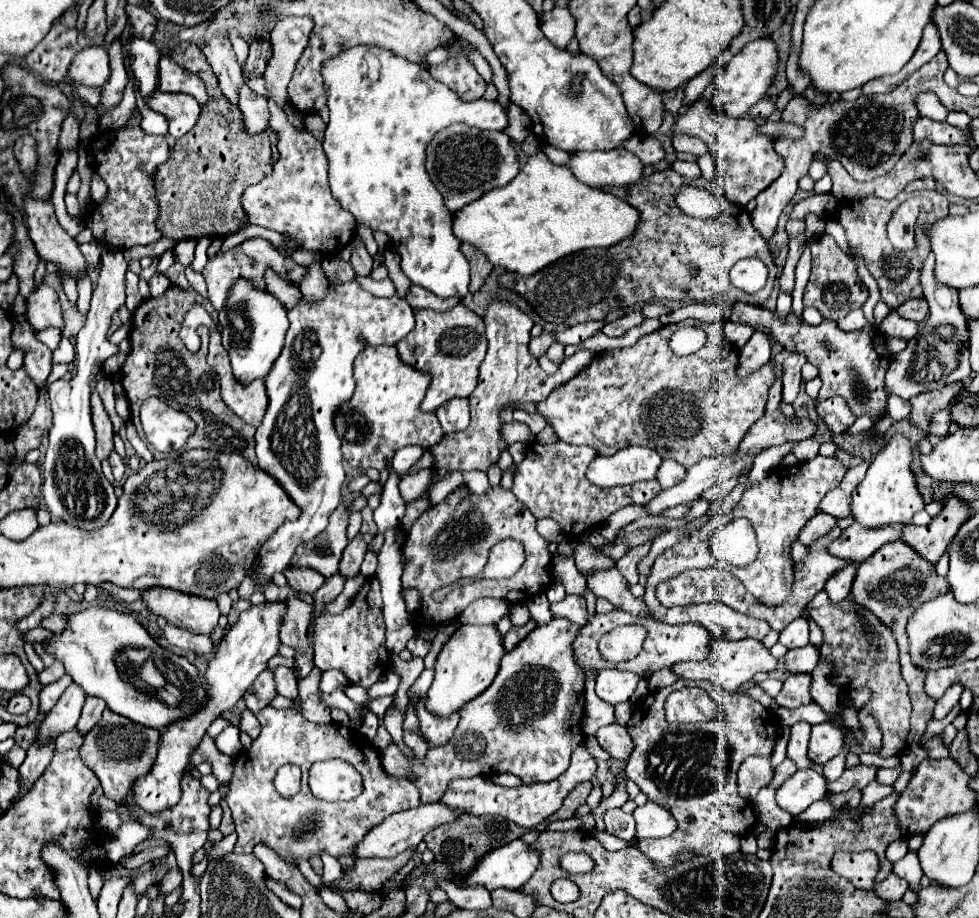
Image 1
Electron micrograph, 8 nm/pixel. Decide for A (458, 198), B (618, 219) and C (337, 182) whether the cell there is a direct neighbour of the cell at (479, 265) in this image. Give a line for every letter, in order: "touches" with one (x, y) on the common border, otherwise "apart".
A: apart
B: touches (479, 251)
C: touches (468, 265)

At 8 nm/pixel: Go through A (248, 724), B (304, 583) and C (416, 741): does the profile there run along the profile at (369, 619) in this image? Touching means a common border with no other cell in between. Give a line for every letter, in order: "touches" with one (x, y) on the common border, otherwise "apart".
A: apart
B: apart
C: apart

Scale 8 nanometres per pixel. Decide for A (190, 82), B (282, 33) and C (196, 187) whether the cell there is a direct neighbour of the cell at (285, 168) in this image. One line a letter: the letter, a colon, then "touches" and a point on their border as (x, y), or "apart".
A: apart
B: touches (270, 95)
C: touches (247, 187)

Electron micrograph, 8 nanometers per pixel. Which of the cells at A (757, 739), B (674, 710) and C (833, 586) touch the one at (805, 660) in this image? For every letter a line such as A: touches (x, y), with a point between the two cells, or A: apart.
A: apart
B: apart
C: apart

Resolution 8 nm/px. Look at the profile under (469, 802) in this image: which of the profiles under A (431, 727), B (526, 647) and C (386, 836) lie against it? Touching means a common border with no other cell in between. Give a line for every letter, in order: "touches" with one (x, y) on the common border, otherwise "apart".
A: apart
B: touches (559, 775)
C: touches (450, 808)

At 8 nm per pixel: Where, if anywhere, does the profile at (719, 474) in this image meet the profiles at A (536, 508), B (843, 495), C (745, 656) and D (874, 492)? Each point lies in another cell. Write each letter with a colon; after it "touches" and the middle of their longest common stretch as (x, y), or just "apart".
A: touches (653, 497)
B: apart
C: apart
D: apart

